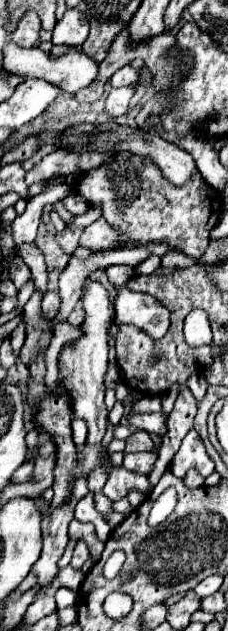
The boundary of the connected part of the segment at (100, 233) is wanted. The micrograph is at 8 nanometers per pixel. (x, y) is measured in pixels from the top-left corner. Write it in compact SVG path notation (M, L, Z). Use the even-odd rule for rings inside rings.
M101 216L99 220L95 220L83 230L79 246L93 248L93 250L109 250L109 248L115 248L117 242L121 240L125 240L125 236L119 234L115 228L111 228Z

